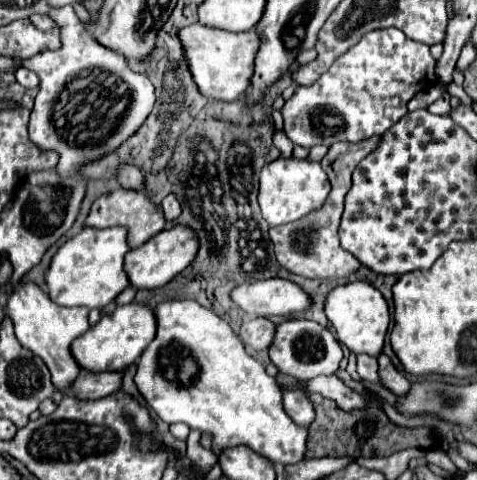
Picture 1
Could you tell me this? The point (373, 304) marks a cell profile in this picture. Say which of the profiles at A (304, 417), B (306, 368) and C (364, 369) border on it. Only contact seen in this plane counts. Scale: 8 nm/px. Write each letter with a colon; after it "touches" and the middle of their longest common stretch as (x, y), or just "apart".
A: apart
B: touches (335, 336)
C: touches (367, 354)

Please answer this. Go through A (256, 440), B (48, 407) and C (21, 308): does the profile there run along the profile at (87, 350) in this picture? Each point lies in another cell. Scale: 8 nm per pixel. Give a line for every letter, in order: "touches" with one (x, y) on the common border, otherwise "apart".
A: touches (153, 337)
B: apart
C: touches (71, 352)

